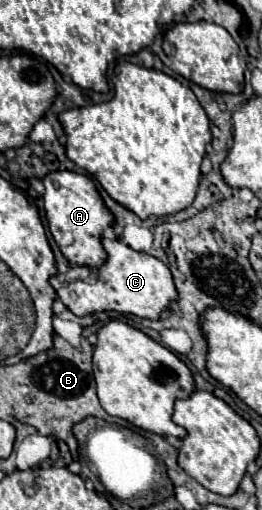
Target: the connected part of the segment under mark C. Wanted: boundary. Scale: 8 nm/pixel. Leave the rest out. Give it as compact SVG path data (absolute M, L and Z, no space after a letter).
M103 233L101 245L107 253L107 259L101 267L95 269L75 265L69 267L67 273L57 273L49 279L57 297L75 315L117 311L117 313L133 313L143 319L159 319L159 313L167 307L171 299L175 299L175 283L169 267L157 257L131 249L111 233Z

